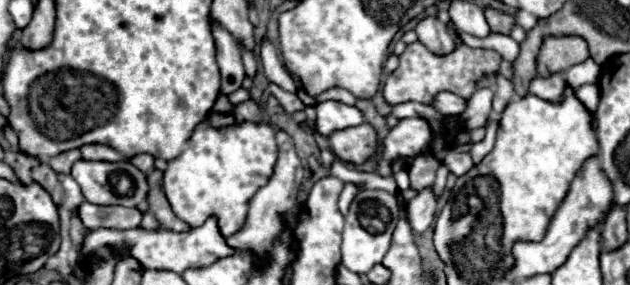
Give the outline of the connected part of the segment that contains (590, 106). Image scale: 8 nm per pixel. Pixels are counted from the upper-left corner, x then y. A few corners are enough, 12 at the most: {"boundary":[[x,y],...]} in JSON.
{"boundary":[[586,84],[576,92],[582,106],[592,114],[596,130],[598,86]]}

